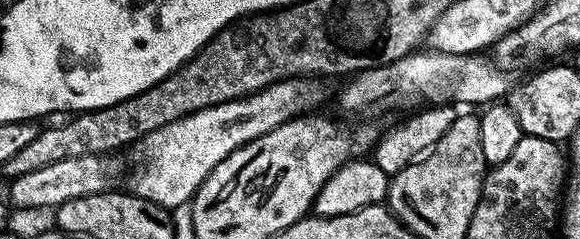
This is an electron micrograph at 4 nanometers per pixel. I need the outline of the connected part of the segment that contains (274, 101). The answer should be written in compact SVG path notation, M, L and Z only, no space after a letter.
M305 77L278 81L246 99L201 109L199 113L171 121L171 125L163 125L163 129L155 129L155 133L147 133L147 137L135 144L137 160L133 163L128 190L160 207L176 209L184 203L186 206L223 157L252 139L275 130L288 119L304 116L308 112L305 110L317 99L317 87L313 83L316 82Z

